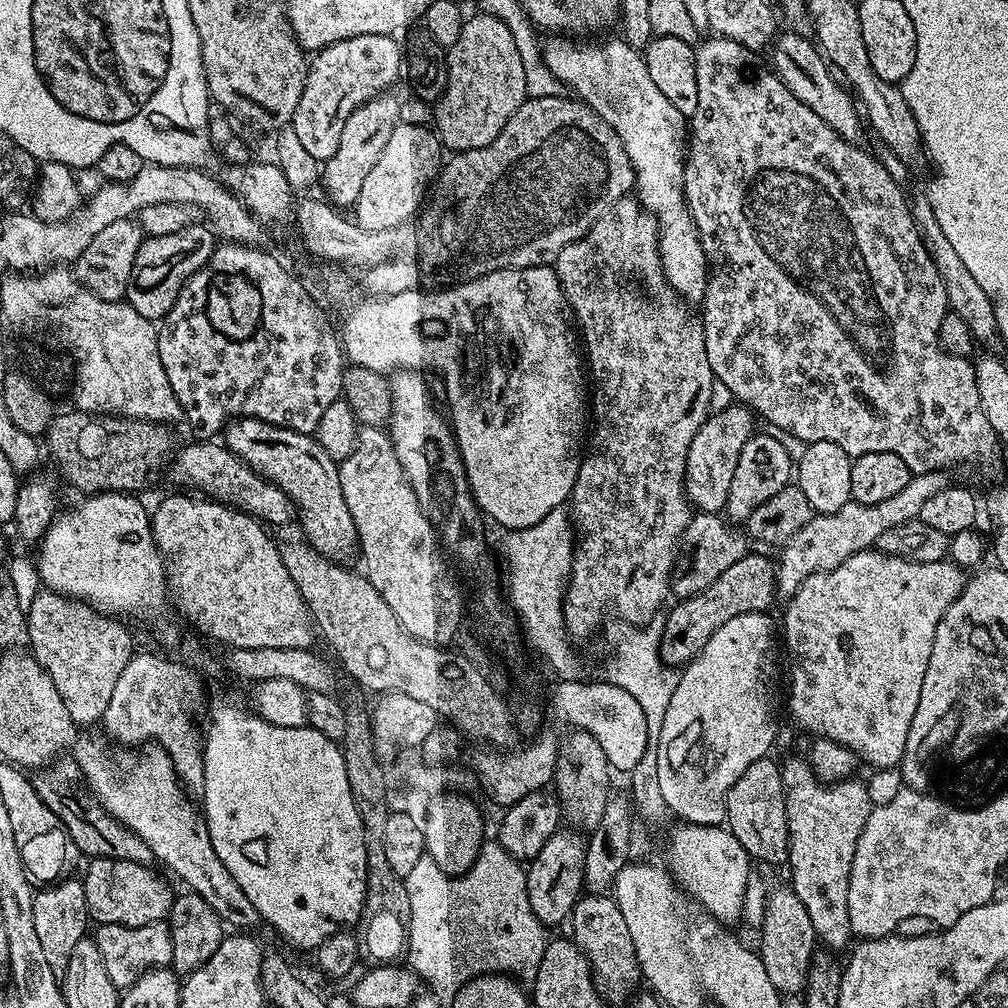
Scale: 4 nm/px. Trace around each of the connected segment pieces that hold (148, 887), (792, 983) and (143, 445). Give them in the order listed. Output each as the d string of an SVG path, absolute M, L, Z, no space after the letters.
M101 856L89 859L87 863L88 869L82 873L86 906L89 917L97 925L121 924L133 928L164 920L169 915L174 891L155 872L155 867Z
M773 887L769 891L764 907L764 920L758 925L758 932L758 954L766 967L770 982L773 982L781 994L794 996L801 993L807 985L809 964L818 941L814 924L810 922L810 914L806 914L806 906L798 902L798 894L794 894L791 887Z
M71 410L72 412L64 412L53 415L52 425L48 427L46 433L46 441L48 440L48 448L46 444L46 452L52 455L52 460L56 463L58 471L64 475L64 480L72 488L84 492L80 494L99 494L101 492L126 492L129 494L140 494L140 491L147 486L151 480L156 480L160 476L160 471L165 471L166 465L173 459L174 447L172 448L172 428L166 424L154 424L151 420L131 420L128 416L117 416L115 414L93 414L90 412L81 412L79 410Z

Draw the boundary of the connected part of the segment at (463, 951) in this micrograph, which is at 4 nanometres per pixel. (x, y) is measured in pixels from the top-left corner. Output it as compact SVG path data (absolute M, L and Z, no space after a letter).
M499 842L482 843L473 865L459 876L444 873L426 854L418 858L414 870L403 877L406 895L410 898L406 964L441 1001L452 1001L469 980L478 976L511 974L521 981L535 981L550 936L544 933L547 932L545 924L536 917L534 910L530 910L527 877L525 865L512 857Z

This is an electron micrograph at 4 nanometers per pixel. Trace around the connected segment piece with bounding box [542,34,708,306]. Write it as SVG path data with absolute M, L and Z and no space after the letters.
M552 34L547 39L543 41L542 51L544 65L550 74L561 80L575 99L590 105L616 131L630 158L636 175L635 199L655 218L660 228L660 261L670 286L689 305L699 305L708 285L708 263L684 197L684 161L690 139L689 121L658 91L658 86L650 79L650 70L646 70L643 55L623 39L604 40L601 44L583 44L580 41L583 39L569 38L564 34Z

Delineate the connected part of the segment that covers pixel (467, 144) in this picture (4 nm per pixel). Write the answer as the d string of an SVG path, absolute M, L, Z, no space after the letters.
M475 15L465 19L458 42L447 49L446 90L434 105L435 135L453 153L490 146L502 134L506 122L529 99L526 72L507 23L496 17Z

